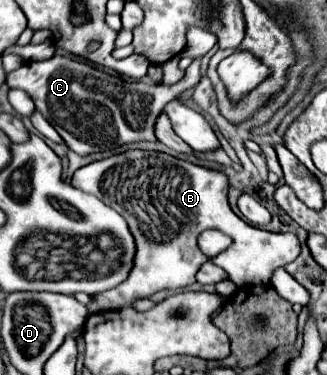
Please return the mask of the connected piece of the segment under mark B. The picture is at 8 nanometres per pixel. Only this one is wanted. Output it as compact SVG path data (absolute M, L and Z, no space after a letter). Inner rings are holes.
M126 151L126 153L120 153L120 155L90 163L90 165L86 165L86 167L82 167L74 173L72 185L86 191L86 193L96 195L106 205L116 209L128 221L128 227L130 227L130 231L136 239L136 259L134 259L134 269L130 271L130 277L124 283L120 283L116 289L110 289L110 291L104 291L100 295L92 297L92 303L88 305L90 313L130 307L132 301L150 297L156 291L180 289L180 287L188 287L188 285L196 283L198 269L202 267L202 263L208 261L208 257L198 249L196 239L206 229L220 229L220 231L224 231L226 235L230 235L234 239L234 243L224 253L214 257L212 261L218 267L222 267L228 273L230 281L234 281L240 287L242 285L268 285L270 279L272 279L274 269L292 263L300 255L300 243L298 243L294 233L262 231L262 229L242 221L230 209L230 203L228 203L228 177L224 177L224 173L192 165L188 161L176 159L176 157L166 155L166 153Z

